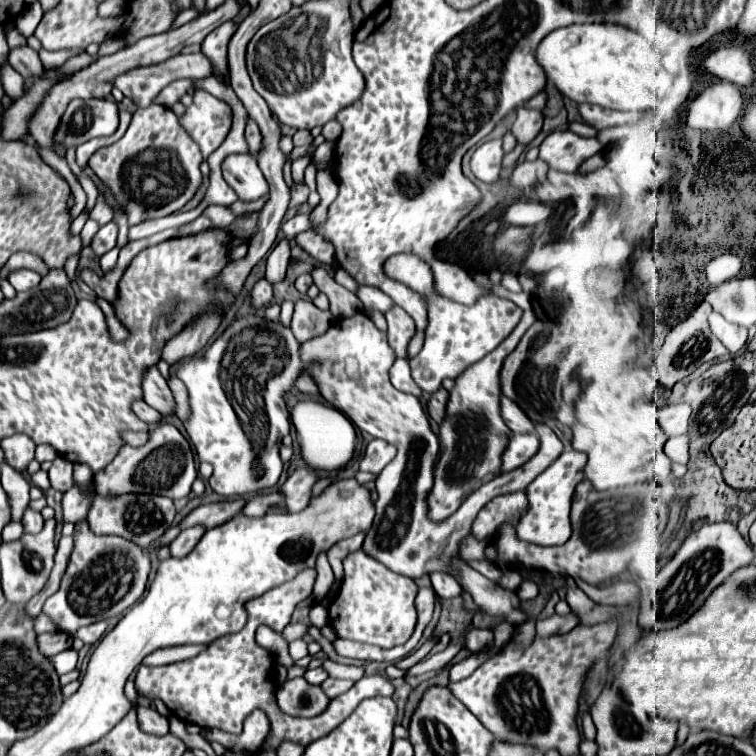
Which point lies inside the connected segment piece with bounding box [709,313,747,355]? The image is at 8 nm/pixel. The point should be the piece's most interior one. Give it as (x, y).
(734, 337)

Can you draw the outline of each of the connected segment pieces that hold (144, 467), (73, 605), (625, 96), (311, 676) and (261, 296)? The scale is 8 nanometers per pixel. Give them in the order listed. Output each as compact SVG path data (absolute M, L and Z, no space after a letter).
M159 423L151 429L151 439L143 447L125 445L117 453L117 457L95 475L97 493L101 495L121 495L121 493L155 493L165 495L169 499L187 497L191 491L191 483L197 477L193 465L193 453L189 441L179 433L177 427L169 423Z
M83 519L75 525L75 545L61 587L45 601L43 613L47 613L61 631L75 635L79 627L117 617L135 605L145 591L149 571L151 553L147 547L139 547L123 537L97 537Z
M611 23L559 27L537 45L535 59L563 97L615 111L647 111L661 101L673 85L671 75L661 65L661 55L647 49L637 33Z
M317 667L317 669L307 669L307 671L305 671L305 679L307 679L311 685L321 685L327 677L329 677L327 671L323 671L321 667Z
M259 279L251 291L251 297L253 297L255 309L267 307L271 303L271 297L273 297L273 285L267 279Z

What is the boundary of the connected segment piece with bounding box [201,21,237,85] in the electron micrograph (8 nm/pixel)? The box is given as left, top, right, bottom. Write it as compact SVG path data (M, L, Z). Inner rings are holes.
M225 21L223 25L219 25L217 29L213 29L203 45L201 51L203 55L215 65L215 77L219 81L223 81L225 85L229 85L229 75L227 75L227 41L231 39L231 33L235 33L237 23L235 21Z

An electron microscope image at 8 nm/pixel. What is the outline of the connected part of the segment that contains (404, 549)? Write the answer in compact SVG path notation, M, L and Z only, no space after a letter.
M359 311L353 317L335 321L327 333L305 341L301 345L301 357L313 365L309 373L317 381L325 401L343 411L359 429L397 447L395 459L391 465L387 465L387 469L383 469L383 473L379 473L375 481L379 493L379 499L375 501L377 515L365 537L363 551L369 557L381 561L393 573L405 575L409 579L443 571L443 557L455 557L455 561L459 561L461 541L473 535L471 521L475 521L475 513L479 513L479 509L483 509L491 497L525 489L563 453L563 443L553 433L553 429L549 425L535 425L541 447L531 461L519 469L497 475L493 481L485 483L481 489L469 495L459 511L453 513L447 521L433 523L427 517L425 497L433 483L433 465L439 443L429 427L419 399L415 395L397 391L389 381L389 369L395 361L395 353L387 343L387 335L373 325L367 313Z

